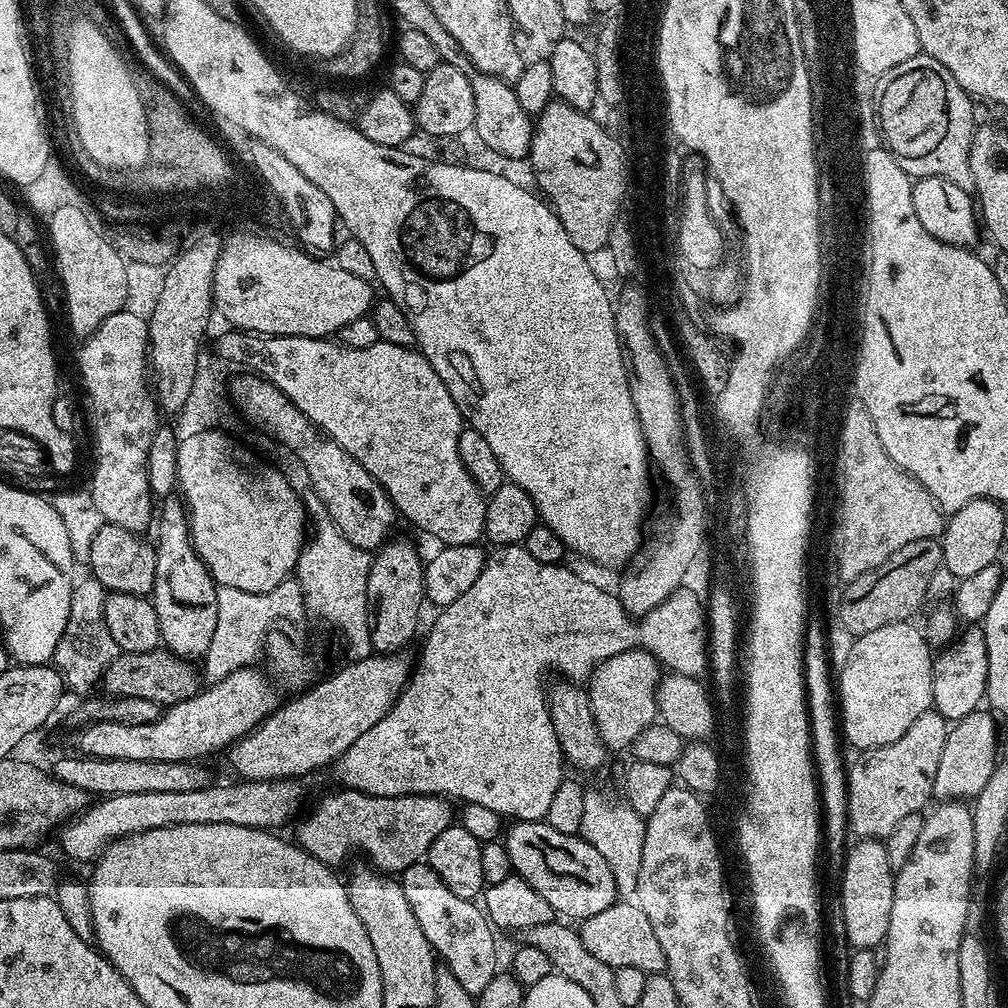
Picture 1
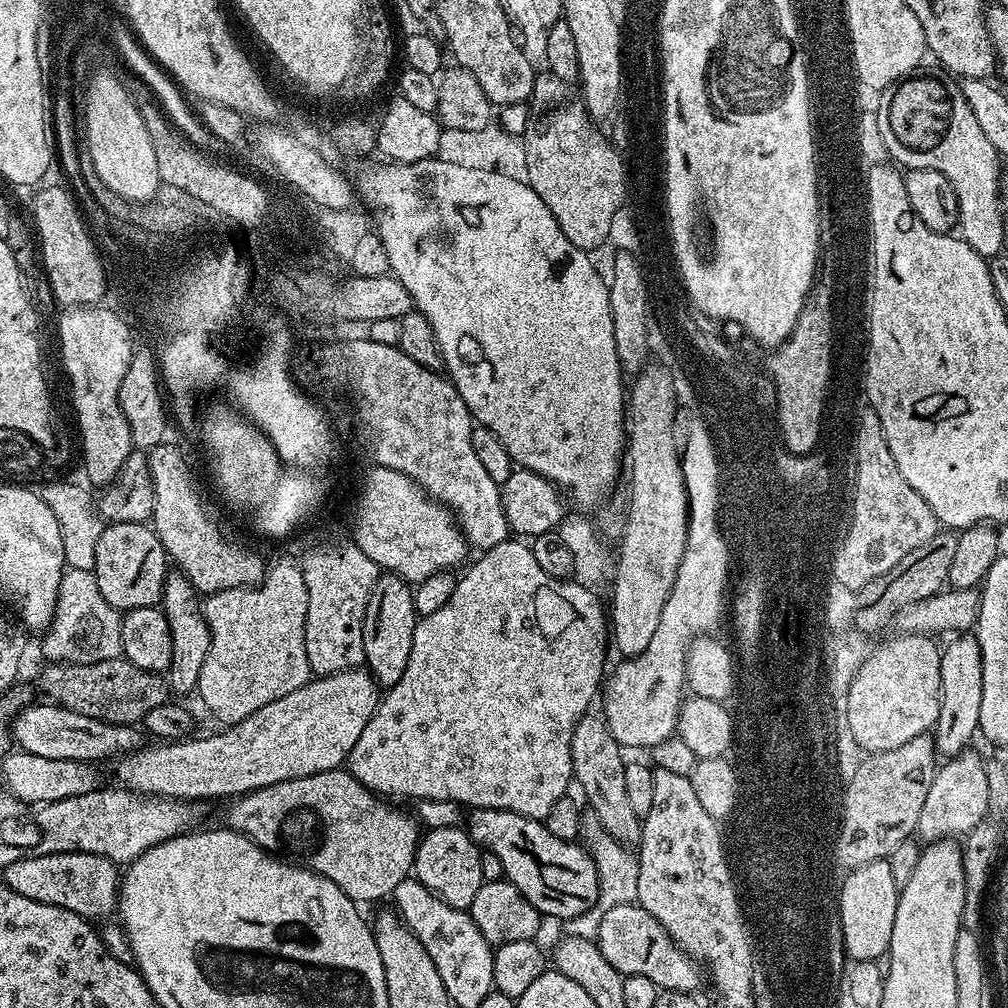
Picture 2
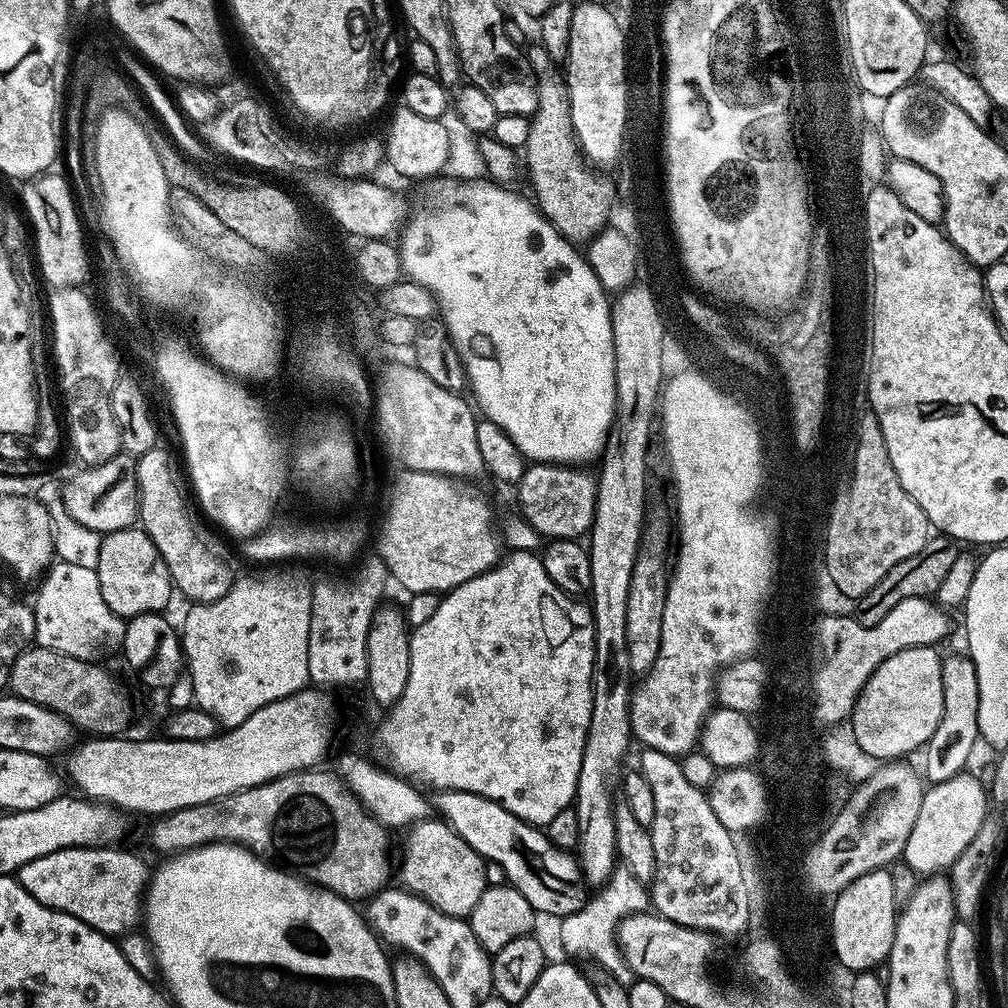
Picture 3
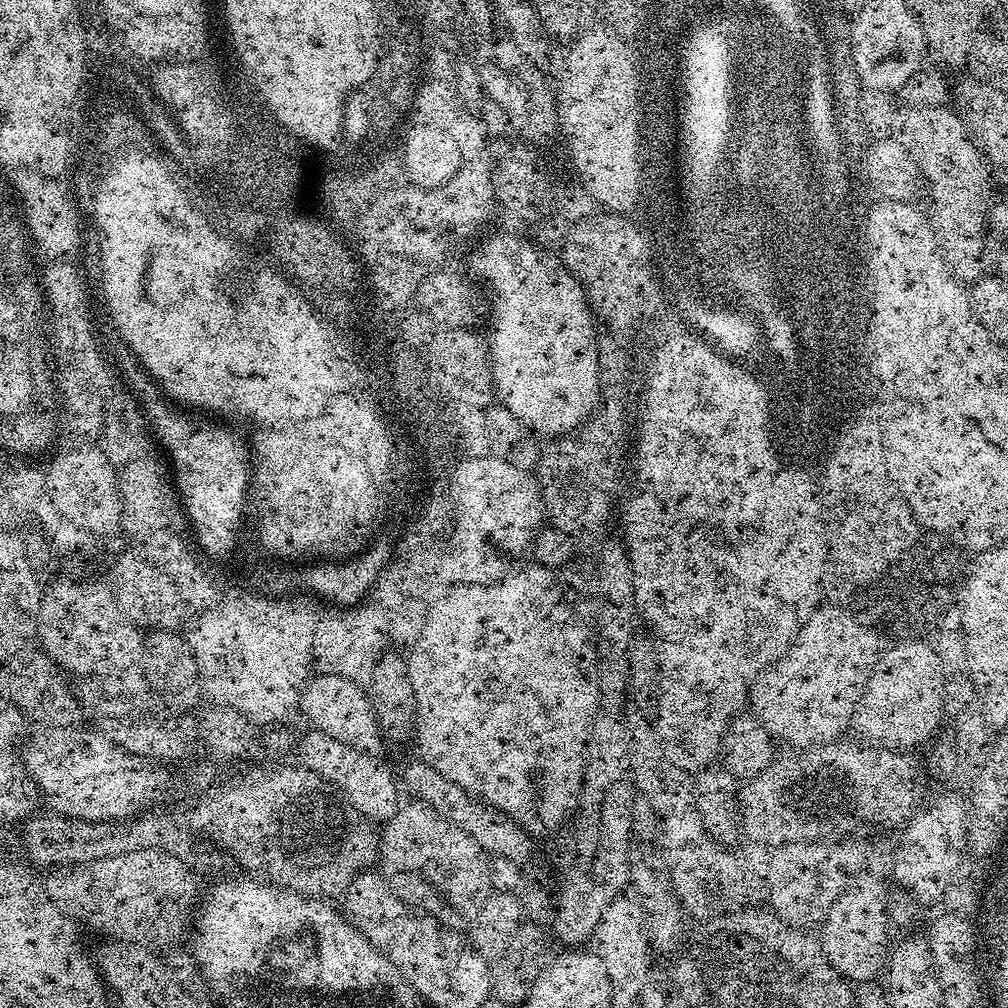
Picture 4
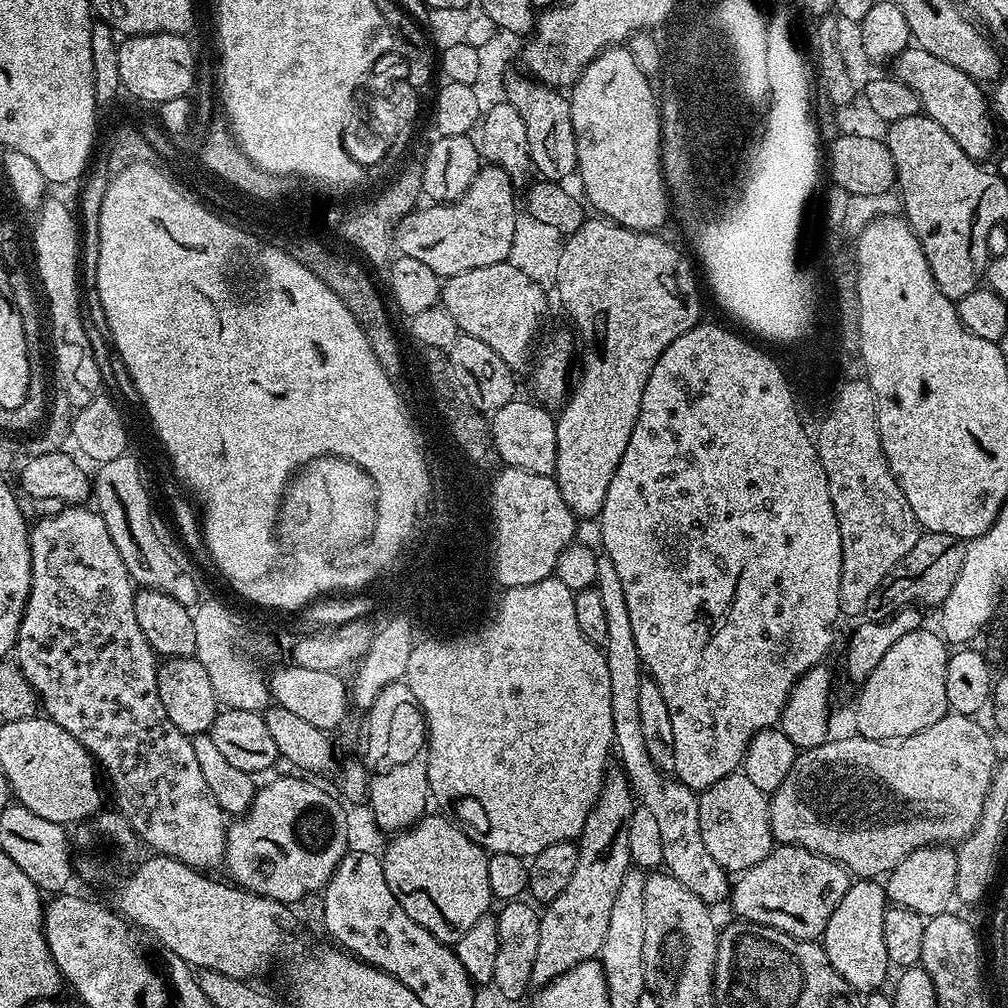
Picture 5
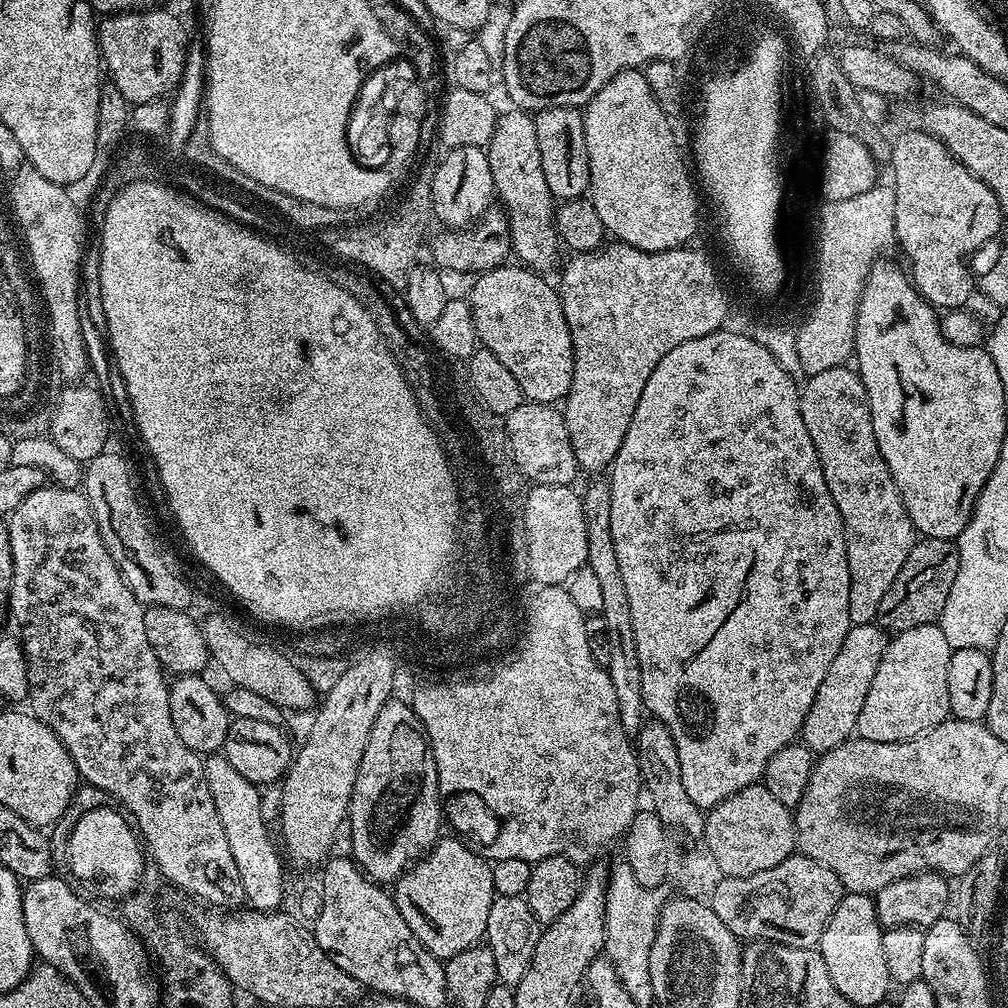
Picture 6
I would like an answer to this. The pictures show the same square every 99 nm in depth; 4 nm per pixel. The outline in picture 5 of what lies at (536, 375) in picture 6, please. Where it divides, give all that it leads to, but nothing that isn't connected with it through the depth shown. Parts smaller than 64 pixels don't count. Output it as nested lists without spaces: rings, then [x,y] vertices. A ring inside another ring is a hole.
[[[507,262],[478,269],[466,270],[456,276],[447,277],[442,284],[442,307],[454,318],[457,329],[465,336],[478,338],[478,342],[486,342],[494,354],[502,358],[513,370],[527,369],[533,359],[532,343],[544,324],[544,315],[548,312],[548,292],[536,284],[526,274]]]

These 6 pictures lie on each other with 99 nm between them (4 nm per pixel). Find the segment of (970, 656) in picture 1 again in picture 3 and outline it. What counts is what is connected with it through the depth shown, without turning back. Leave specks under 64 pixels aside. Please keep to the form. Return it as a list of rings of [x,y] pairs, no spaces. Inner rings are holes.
[[[966,654],[960,656],[945,655],[942,660],[942,722],[938,722],[938,730],[928,739],[922,749],[924,768],[922,776],[929,785],[946,782],[946,778],[954,778],[965,771],[968,759],[972,756],[972,747],[978,744],[978,674],[974,670],[974,662]]]

